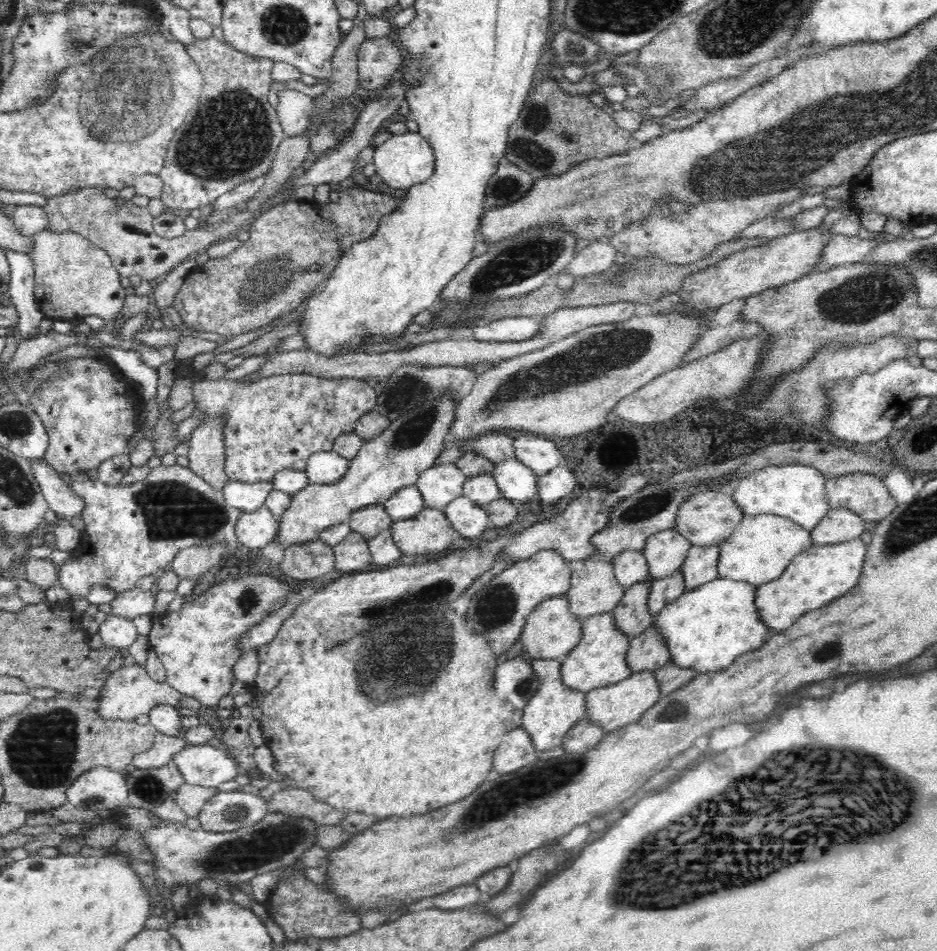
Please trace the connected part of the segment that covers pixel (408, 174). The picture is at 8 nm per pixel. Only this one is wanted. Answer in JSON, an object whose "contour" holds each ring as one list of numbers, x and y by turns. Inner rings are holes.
{"contour":[[406,132,393,135,375,149,373,163,378,176,392,188,409,189,423,183,432,176,435,168,435,156,430,143,419,132]]}

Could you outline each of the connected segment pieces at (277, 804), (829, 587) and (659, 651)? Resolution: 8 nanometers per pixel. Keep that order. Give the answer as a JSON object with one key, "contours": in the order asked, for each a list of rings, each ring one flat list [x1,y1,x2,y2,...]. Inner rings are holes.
{"contours":[[[296,786,281,789,264,801,270,814,286,812,292,816,306,816,318,826,338,825,349,813,320,802,315,796]],[[858,537,836,544,813,544,796,555,777,580,759,585,755,592,755,604,763,623,777,634,792,626,803,614,827,606,840,595,846,595,862,575,866,551,866,544]],[[655,624,631,638,631,646,627,650,626,657,627,665,633,673,655,671,671,662,666,637,659,632,658,628,655,628]]]}

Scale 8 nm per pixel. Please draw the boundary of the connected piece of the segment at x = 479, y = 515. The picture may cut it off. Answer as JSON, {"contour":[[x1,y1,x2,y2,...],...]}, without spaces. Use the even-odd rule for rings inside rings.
{"contour":[[464,496,452,500,444,512,459,540,478,538,488,526,488,513]]}

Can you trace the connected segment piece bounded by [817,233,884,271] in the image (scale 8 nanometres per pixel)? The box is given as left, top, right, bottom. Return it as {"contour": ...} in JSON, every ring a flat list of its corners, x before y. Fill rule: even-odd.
{"contour":[[835,234,830,243,823,248,823,256,820,259,818,271,827,271,842,264,863,261,863,258,872,252,872,249,881,243,884,238,862,239,844,234]]}

